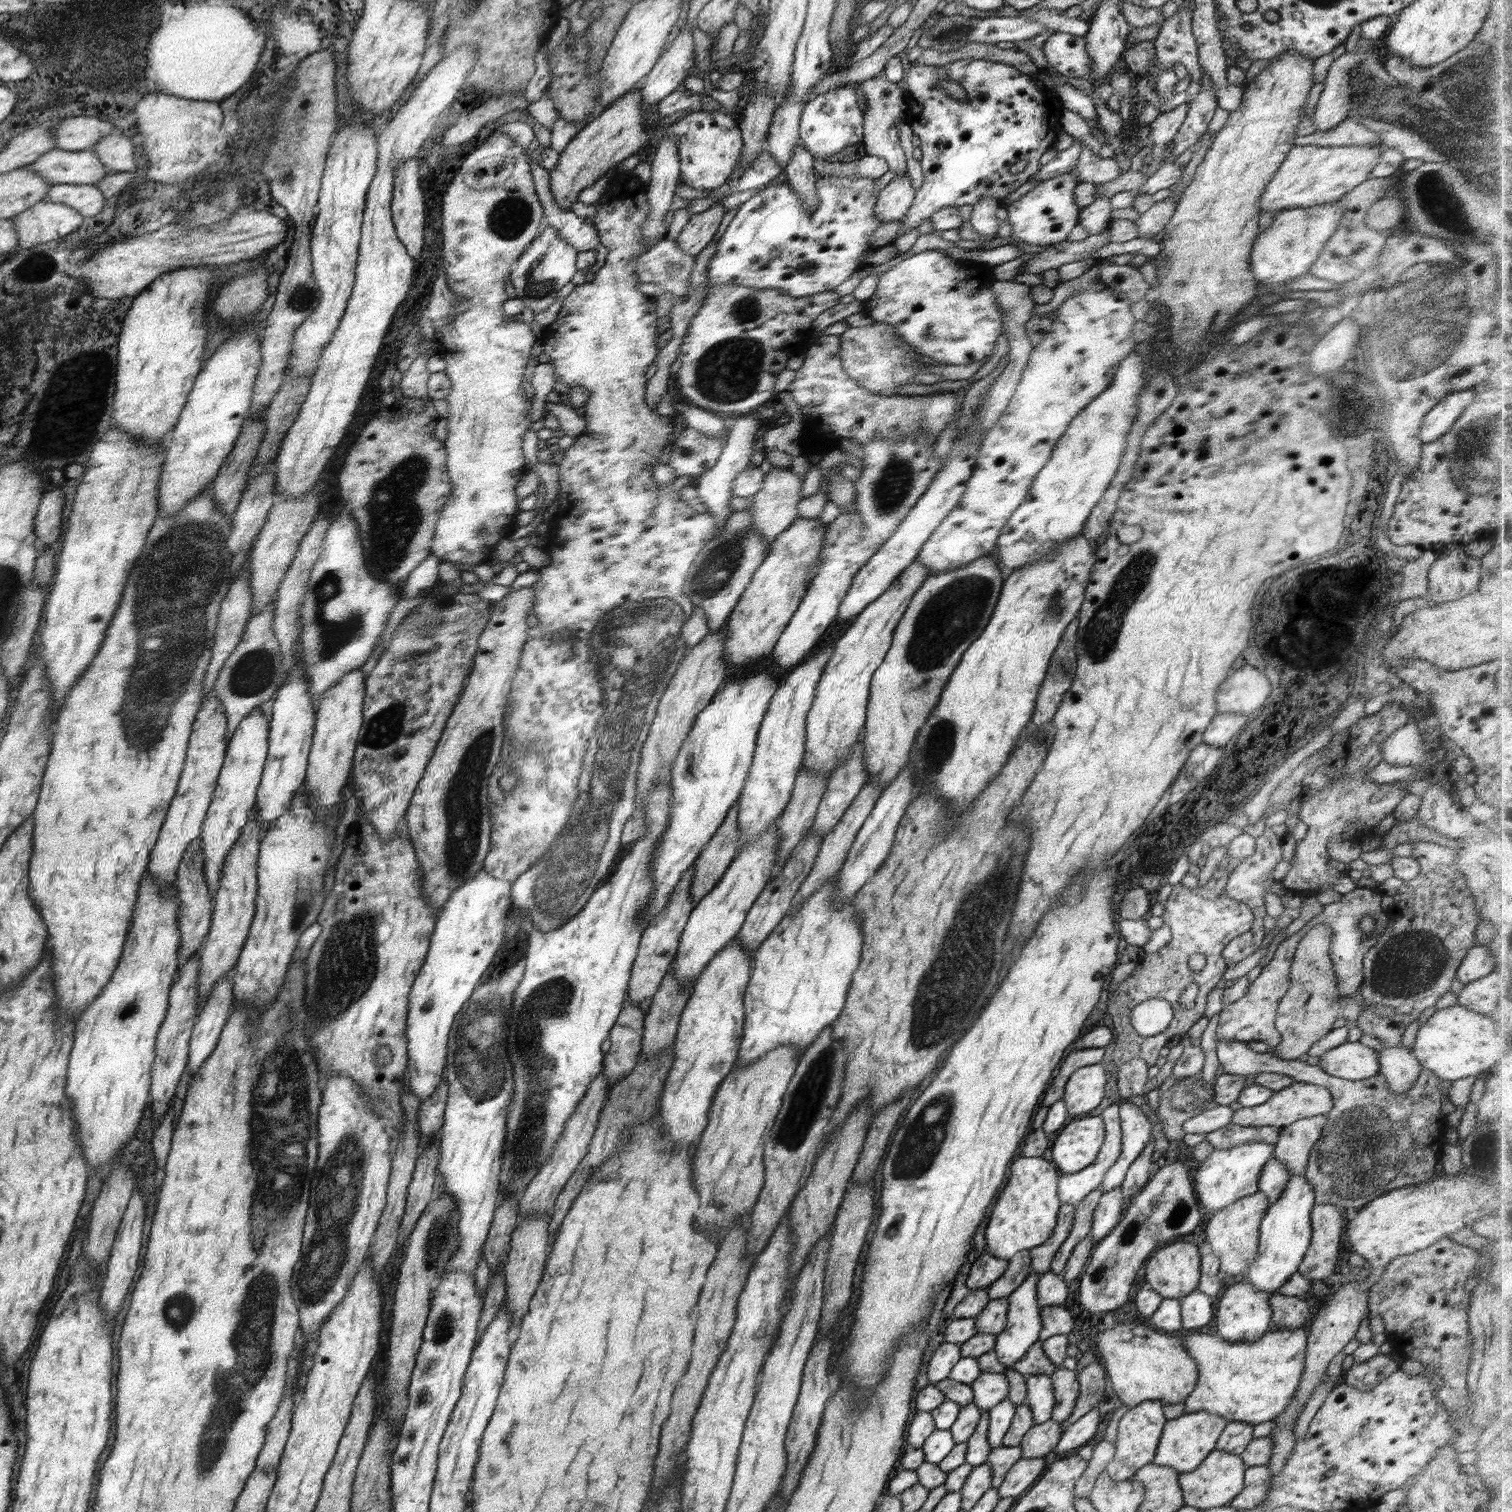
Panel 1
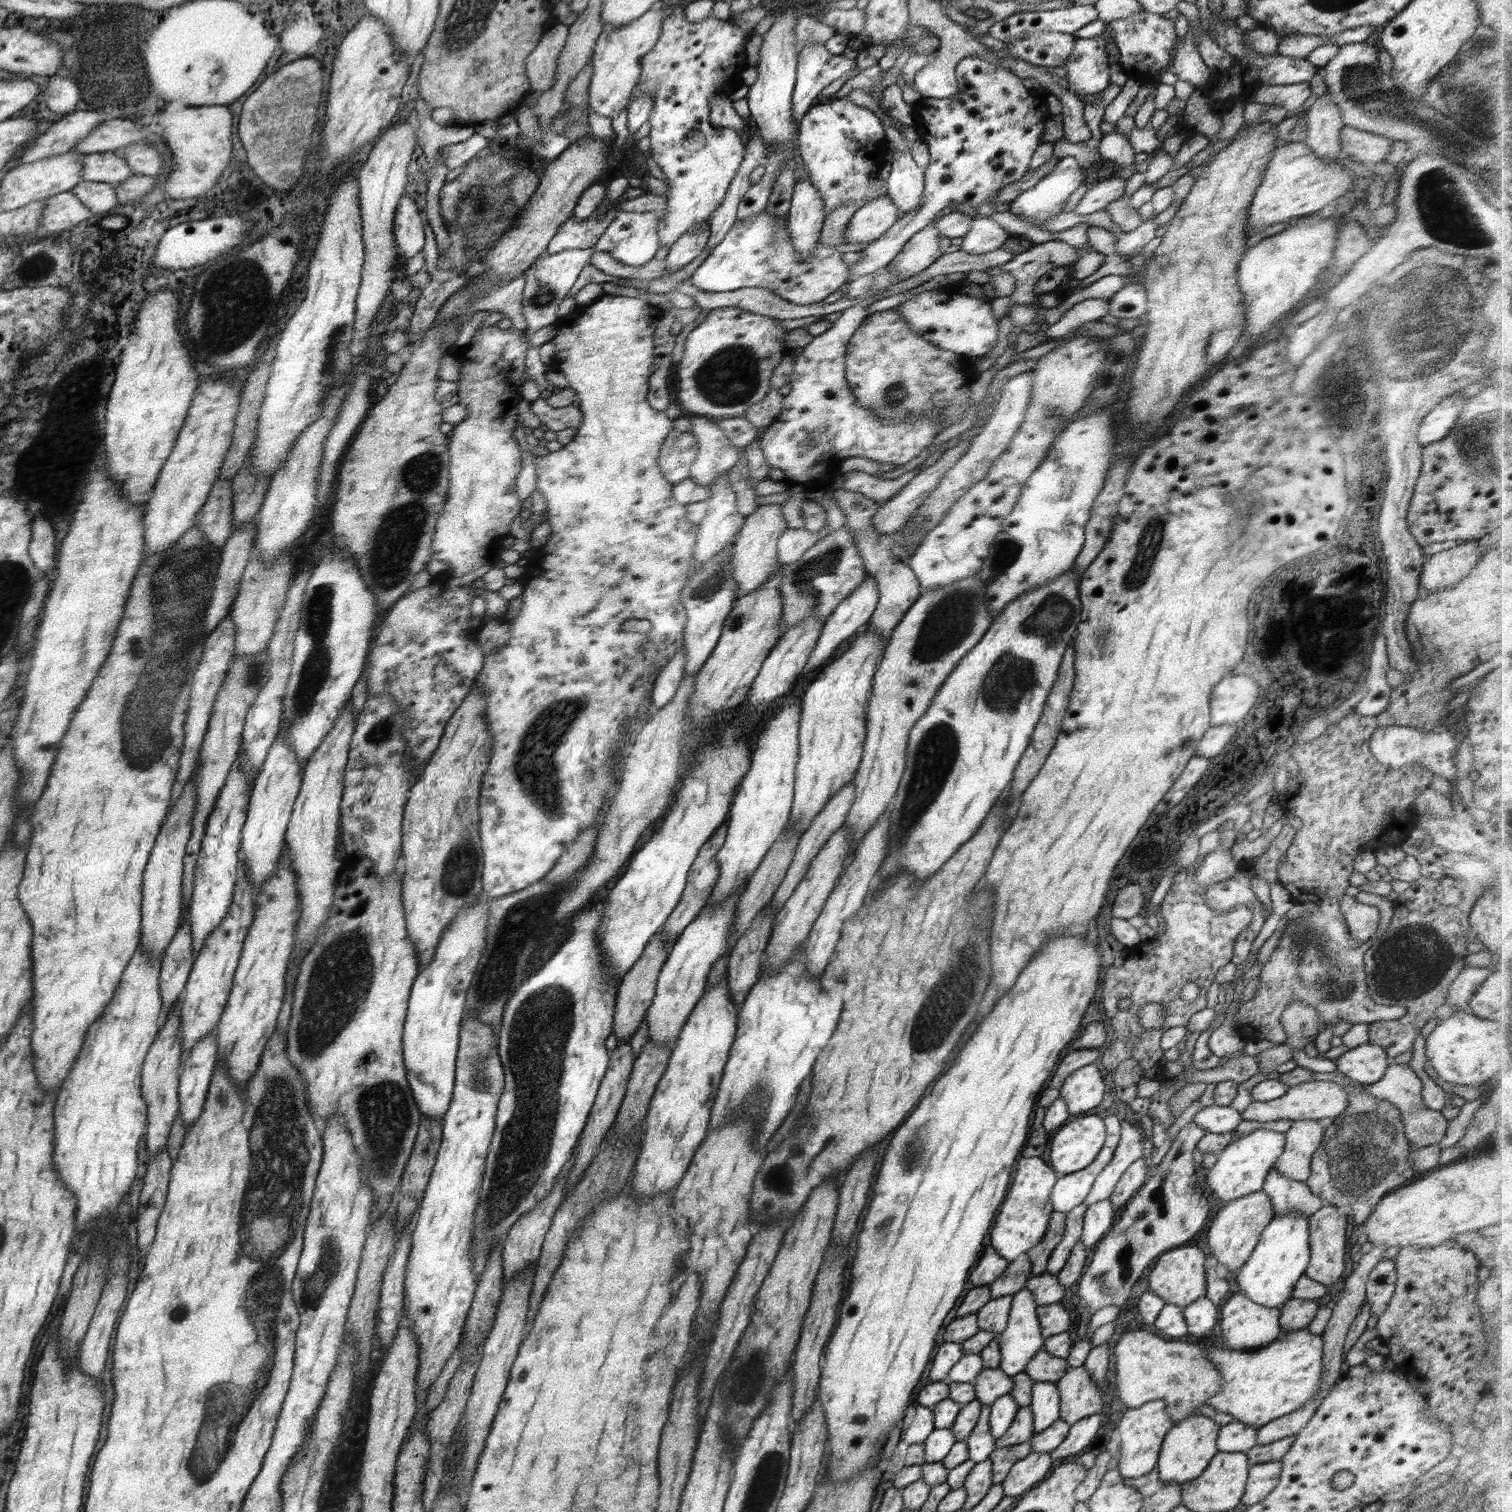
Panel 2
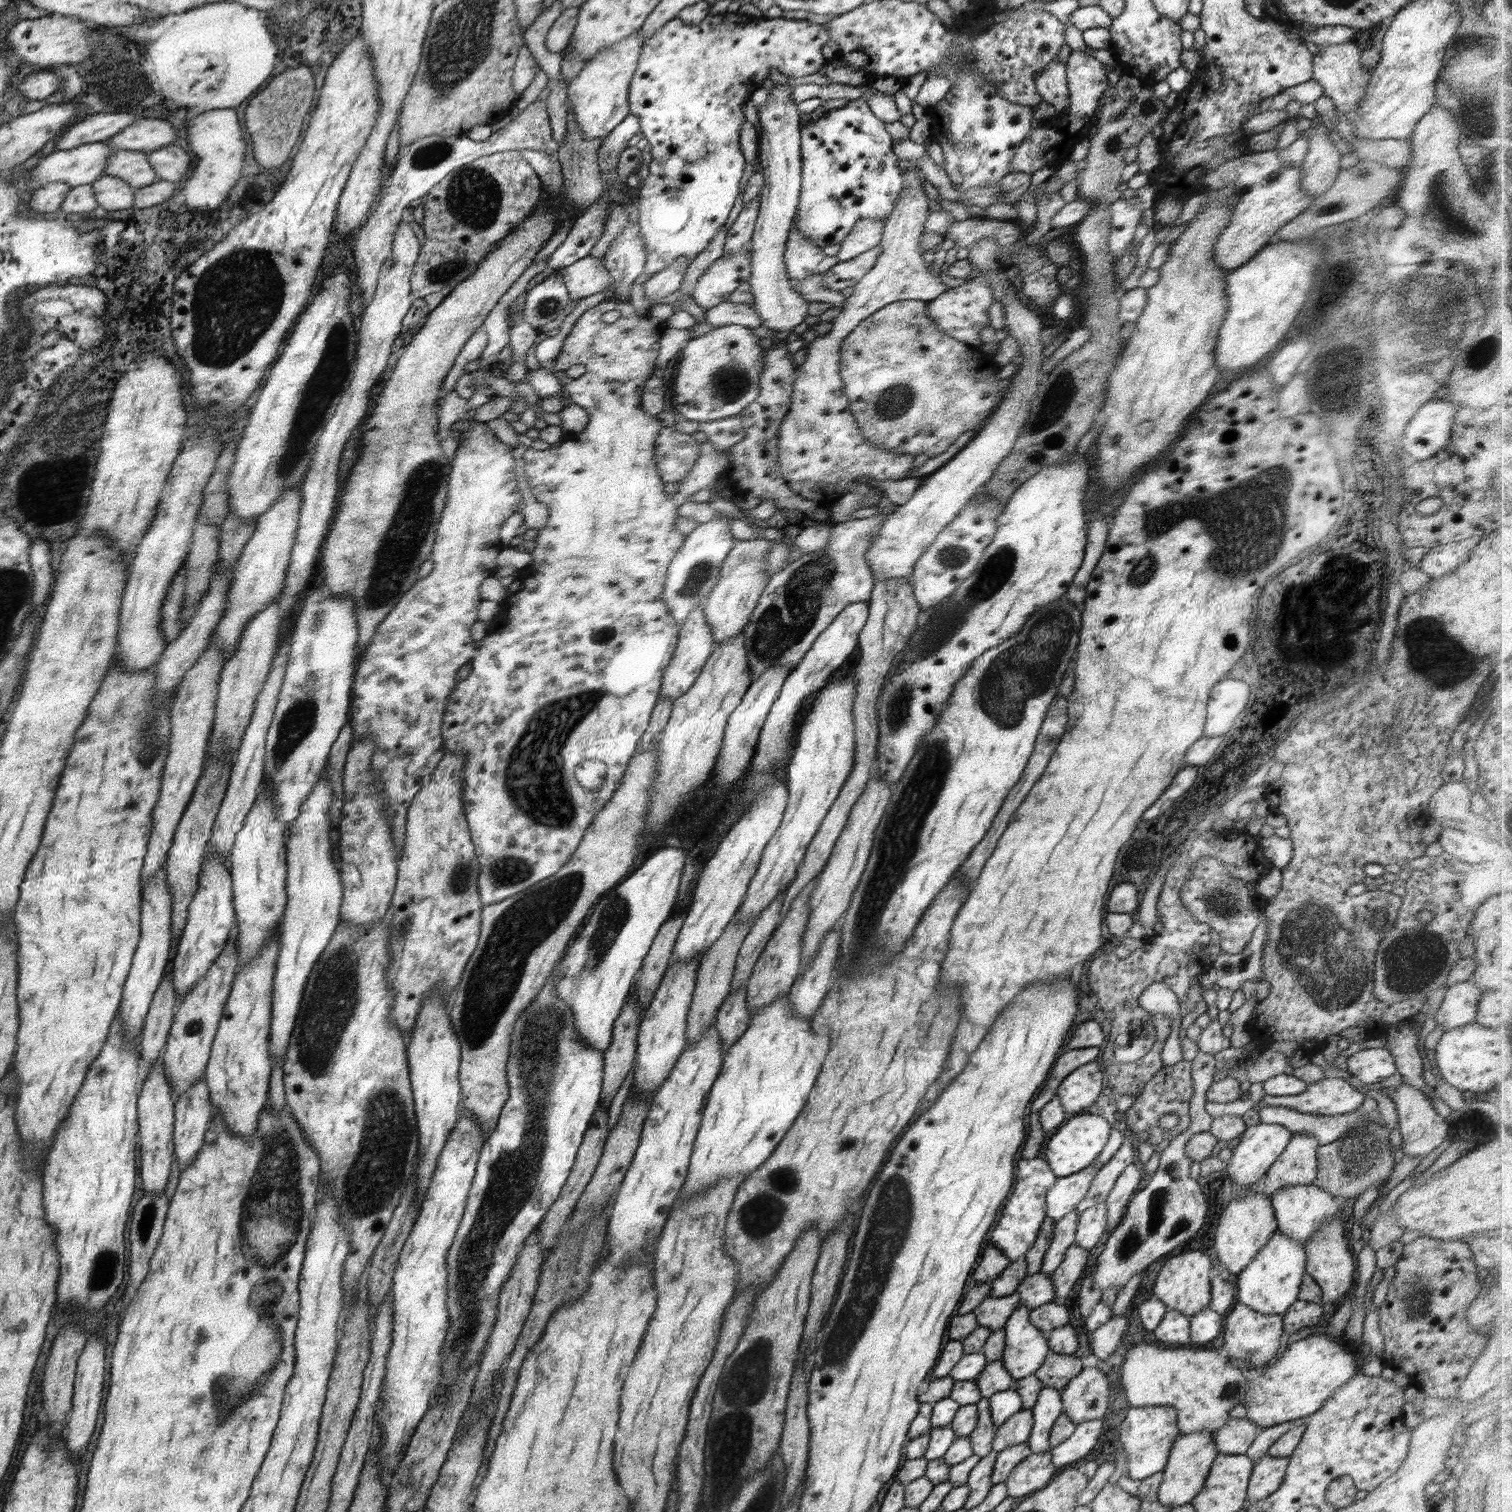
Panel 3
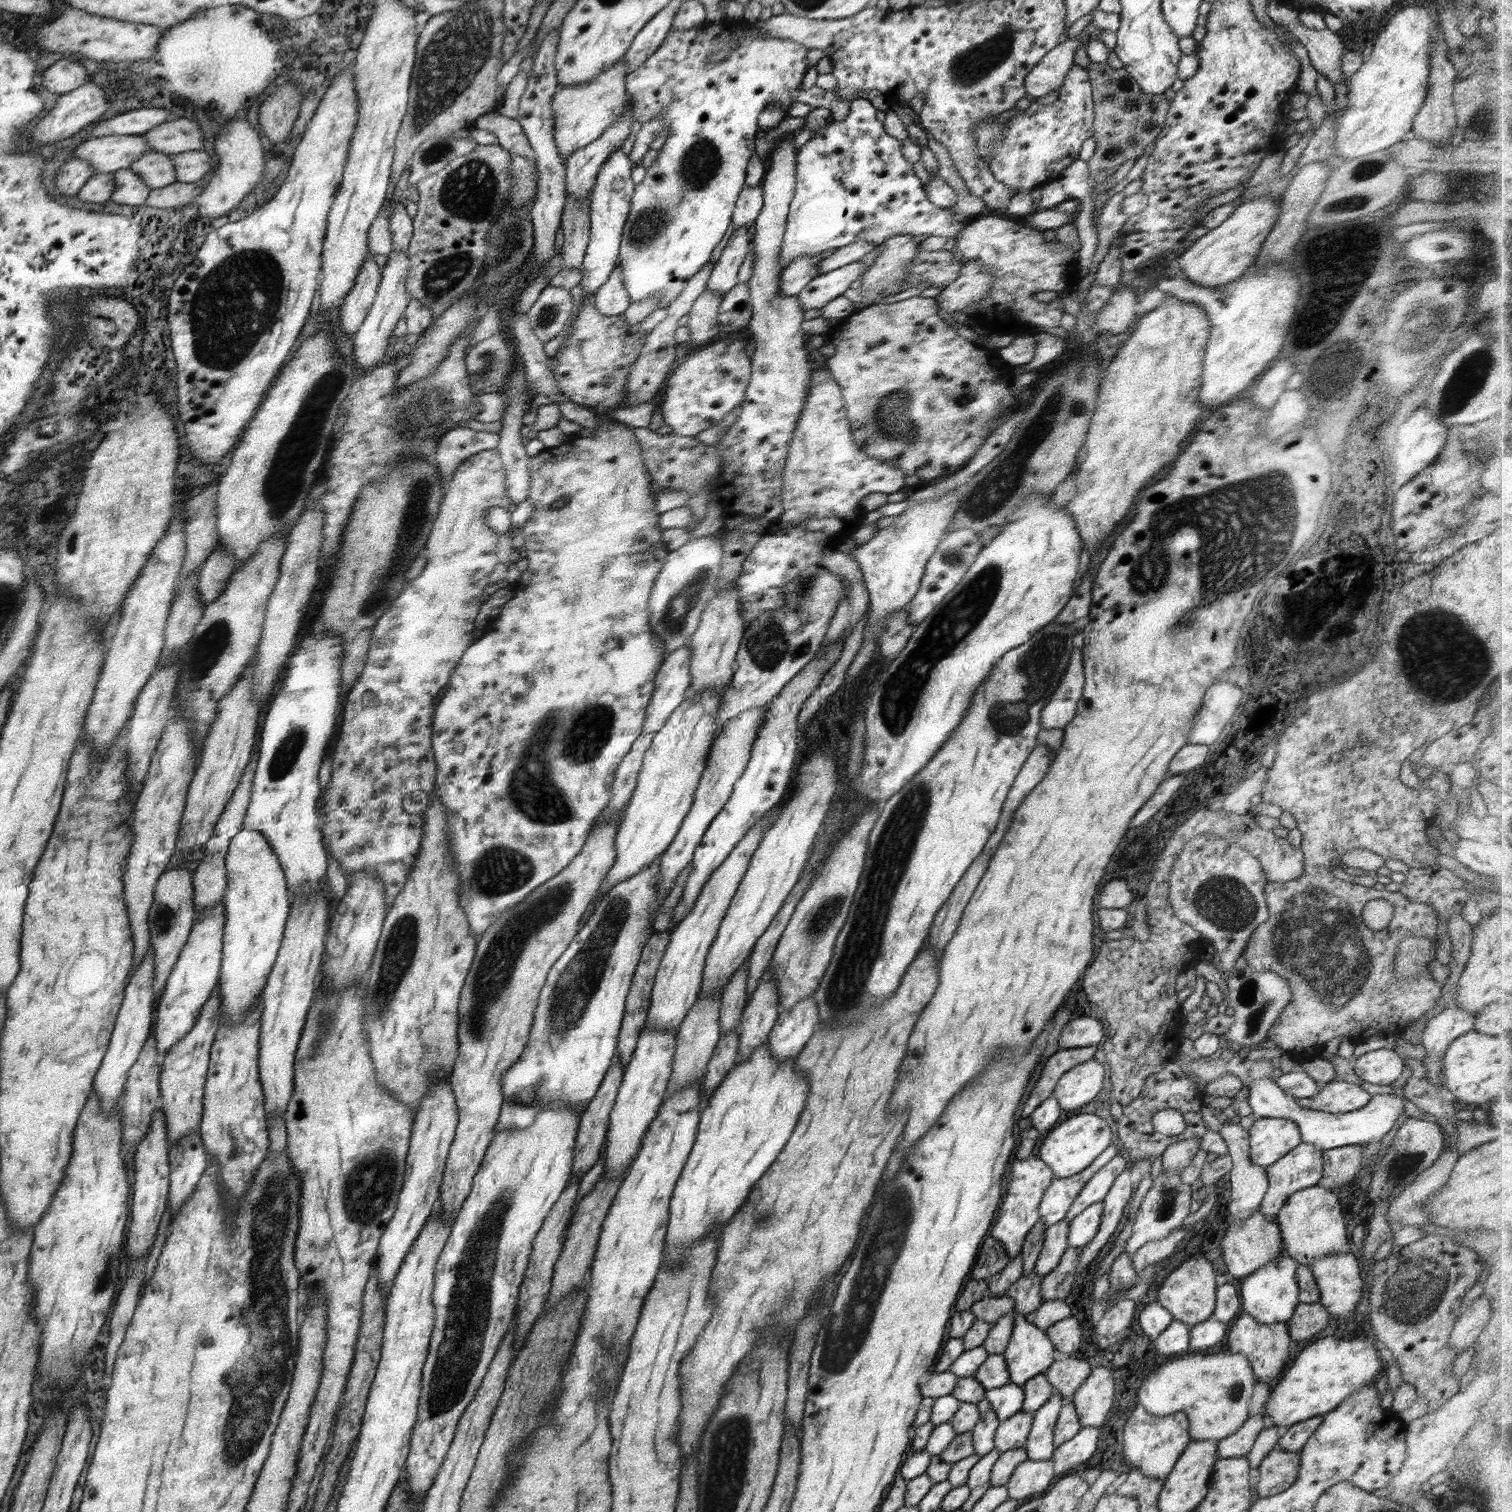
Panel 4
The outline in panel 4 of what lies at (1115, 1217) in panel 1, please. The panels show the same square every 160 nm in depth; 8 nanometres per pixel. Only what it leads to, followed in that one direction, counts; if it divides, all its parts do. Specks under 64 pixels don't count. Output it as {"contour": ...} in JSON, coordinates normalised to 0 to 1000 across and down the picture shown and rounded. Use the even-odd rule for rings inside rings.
{"contour":[[[729,794],[716,800],[709,808],[706,814],[708,825],[714,826],[718,824],[726,816],[729,803]]]}

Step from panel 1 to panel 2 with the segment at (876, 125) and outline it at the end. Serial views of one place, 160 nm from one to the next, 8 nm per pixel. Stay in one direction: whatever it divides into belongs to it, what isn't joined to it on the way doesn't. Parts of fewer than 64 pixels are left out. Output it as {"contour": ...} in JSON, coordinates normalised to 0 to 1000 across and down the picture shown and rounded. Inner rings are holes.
{"contour":[[[593,100],[585,114],[586,128],[594,136],[594,146],[604,140],[611,128],[612,113],[606,110],[601,101]]]}

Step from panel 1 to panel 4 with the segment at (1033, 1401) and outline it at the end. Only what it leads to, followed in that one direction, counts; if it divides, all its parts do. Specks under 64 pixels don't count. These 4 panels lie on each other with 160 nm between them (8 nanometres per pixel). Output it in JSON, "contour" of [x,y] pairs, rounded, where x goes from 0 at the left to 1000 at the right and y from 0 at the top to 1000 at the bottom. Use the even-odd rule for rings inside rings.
{"contour":[[[696,919],[694,925],[683,935],[683,944],[677,956],[680,965],[688,966],[696,964],[699,957],[696,953],[697,944],[704,927],[704,924]]]}

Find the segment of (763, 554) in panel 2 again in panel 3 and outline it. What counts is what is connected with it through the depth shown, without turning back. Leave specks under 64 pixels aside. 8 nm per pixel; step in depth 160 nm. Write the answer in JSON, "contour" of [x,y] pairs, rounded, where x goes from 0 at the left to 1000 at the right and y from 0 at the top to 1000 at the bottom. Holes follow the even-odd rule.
{"contour":[[[496,356],[487,358],[481,366],[477,374],[475,385],[468,394],[466,408],[470,414],[474,427],[478,423],[489,420],[495,412],[497,404],[504,394],[509,382],[506,378],[510,358],[508,356]]]}

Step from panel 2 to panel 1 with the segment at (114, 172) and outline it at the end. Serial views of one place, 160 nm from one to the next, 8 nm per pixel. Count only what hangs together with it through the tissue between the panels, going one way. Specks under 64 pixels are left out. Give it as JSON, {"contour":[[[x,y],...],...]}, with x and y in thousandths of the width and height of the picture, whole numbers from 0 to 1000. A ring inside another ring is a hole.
{"contour":[[[37,98],[24,105],[19,111],[34,122],[63,122],[73,114],[60,99],[44,100]]]}

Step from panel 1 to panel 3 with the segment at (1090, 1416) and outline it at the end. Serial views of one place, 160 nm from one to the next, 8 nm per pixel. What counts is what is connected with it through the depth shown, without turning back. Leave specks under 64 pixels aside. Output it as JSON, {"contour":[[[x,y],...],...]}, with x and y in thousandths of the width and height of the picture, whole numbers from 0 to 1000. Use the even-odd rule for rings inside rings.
{"contour":[[[729,938],[714,941],[708,951],[694,959],[697,970],[701,972],[714,964],[718,964],[726,954],[728,947],[729,947]]]}

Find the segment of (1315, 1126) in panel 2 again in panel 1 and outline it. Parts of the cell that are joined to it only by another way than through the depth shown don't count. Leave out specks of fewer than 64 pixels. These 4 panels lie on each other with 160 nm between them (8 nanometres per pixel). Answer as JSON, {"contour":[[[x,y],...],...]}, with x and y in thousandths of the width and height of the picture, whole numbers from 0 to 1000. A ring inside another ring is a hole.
{"contour":[[[878,737],[860,740],[847,747],[843,765],[854,778],[863,778],[866,762],[873,755]]]}

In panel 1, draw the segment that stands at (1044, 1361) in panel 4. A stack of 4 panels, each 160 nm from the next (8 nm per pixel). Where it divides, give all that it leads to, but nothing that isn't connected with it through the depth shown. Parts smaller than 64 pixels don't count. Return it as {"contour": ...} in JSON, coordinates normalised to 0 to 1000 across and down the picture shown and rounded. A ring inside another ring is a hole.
{"contour":[[[683,841],[674,852],[671,853],[671,855],[668,857],[668,864],[666,867],[666,875],[665,878],[662,882],[659,883],[658,891],[660,899],[665,902],[665,905],[668,904],[671,901],[673,901],[677,897],[678,894],[681,894],[681,892],[687,886],[687,882],[690,878],[688,872],[688,864],[687,862],[687,856],[685,854],[685,849],[688,846],[688,843]]]}

